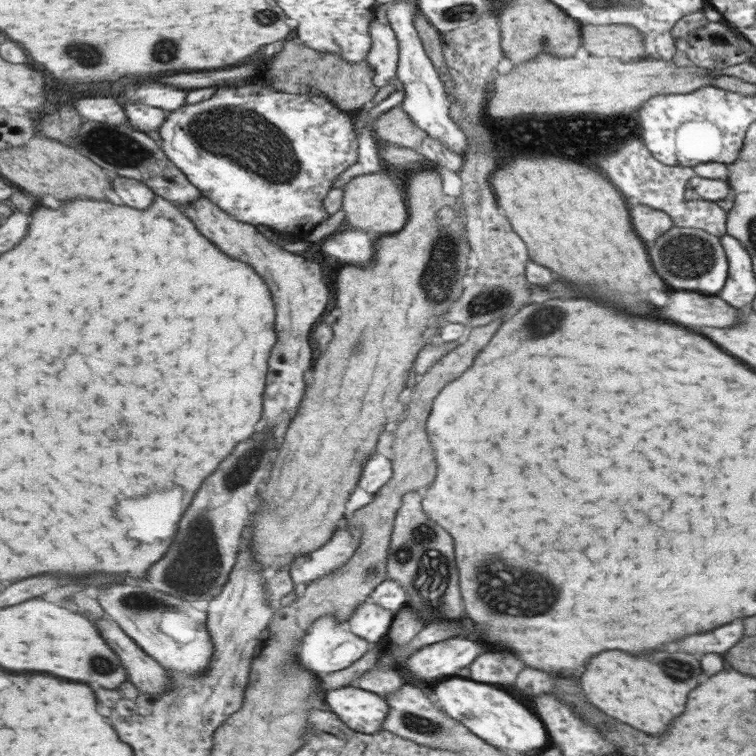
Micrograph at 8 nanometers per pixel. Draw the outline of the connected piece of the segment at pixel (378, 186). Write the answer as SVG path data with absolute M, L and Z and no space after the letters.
M384 170L375 172L375 174L354 177L341 190L340 209L345 212L343 220L352 228L367 230L367 232L371 230L371 234L373 232L389 234L389 232L401 230L401 226L406 224L405 216L409 216L409 213L405 212L405 204L401 200L401 194L397 190L397 186L393 184L393 180L387 176Z

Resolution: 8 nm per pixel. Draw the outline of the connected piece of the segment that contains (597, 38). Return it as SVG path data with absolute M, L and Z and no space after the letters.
M615 24L593 26L582 25L583 48L593 56L615 56L621 61L643 58L643 43L639 31L631 25Z

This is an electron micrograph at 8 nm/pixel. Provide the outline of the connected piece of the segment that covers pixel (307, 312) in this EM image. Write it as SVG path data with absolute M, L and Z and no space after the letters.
M204 195L197 202L187 204L185 212L195 222L195 226L198 226L211 242L217 244L219 250L231 258L251 264L258 274L266 279L271 292L275 294L279 342L275 346L275 354L271 356L273 364L266 386L266 396L263 398L262 427L276 429L275 426L290 421L299 409L303 396L303 374L311 368L311 348L307 344L307 336L315 320L323 314L325 304L329 302L329 290L321 280L319 264L309 262L300 255L293 256L285 252L283 247L267 240L255 225L231 216Z

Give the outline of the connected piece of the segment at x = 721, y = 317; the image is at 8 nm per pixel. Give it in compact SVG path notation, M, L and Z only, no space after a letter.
M671 292L669 306L661 308L659 314L679 324L697 326L719 326L726 330L737 325L737 309L723 302L716 295L699 292Z

